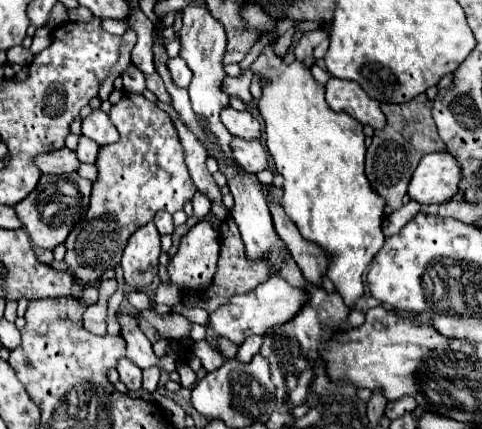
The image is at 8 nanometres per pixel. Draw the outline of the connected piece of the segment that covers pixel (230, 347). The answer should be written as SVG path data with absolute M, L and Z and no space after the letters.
M218 337L217 343L217 351L219 351L219 353L223 354L227 358L235 357L235 354L237 353L237 350L239 348L238 345L232 343L224 337Z

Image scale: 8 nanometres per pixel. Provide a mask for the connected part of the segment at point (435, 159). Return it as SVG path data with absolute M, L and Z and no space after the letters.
M448 151L428 153L416 167L412 181L408 185L408 195L422 203L444 203L450 201L460 183L460 165Z

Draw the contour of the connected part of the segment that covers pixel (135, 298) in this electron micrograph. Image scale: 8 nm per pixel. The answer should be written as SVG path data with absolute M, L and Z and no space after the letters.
M132 291L128 293L127 298L131 305L138 311L143 309L151 309L154 307L154 300L146 295L146 293L140 293L140 291Z

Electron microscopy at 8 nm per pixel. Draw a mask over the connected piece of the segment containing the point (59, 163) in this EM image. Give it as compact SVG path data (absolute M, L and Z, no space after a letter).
M60 149L60 151L52 151L52 153L44 153L40 157L36 157L36 165L38 169L42 169L42 173L56 173L56 175L68 175L78 171L78 157L74 151L70 149Z

